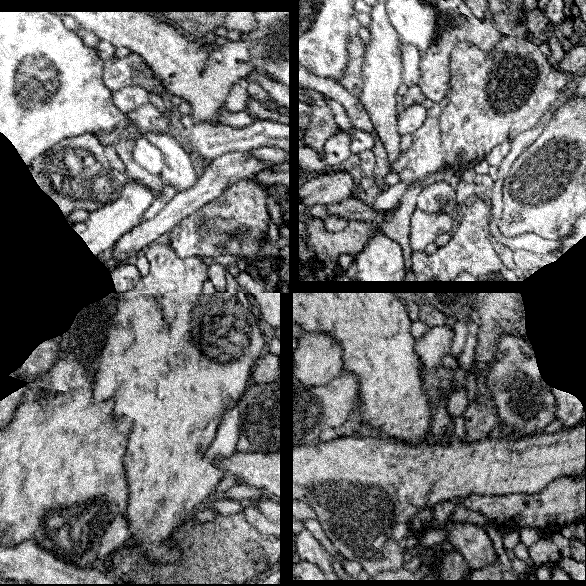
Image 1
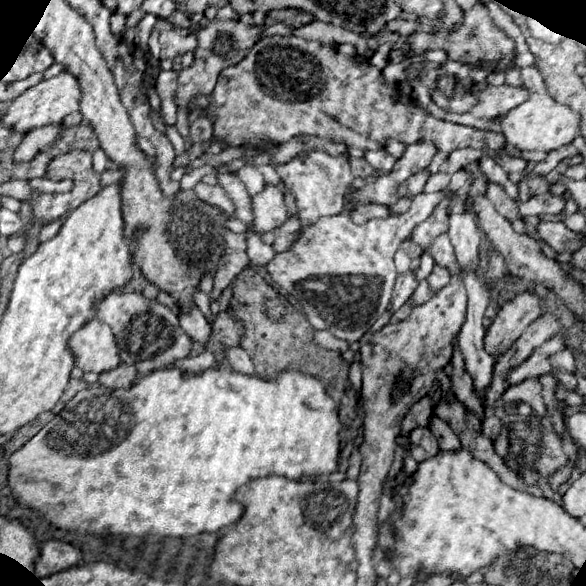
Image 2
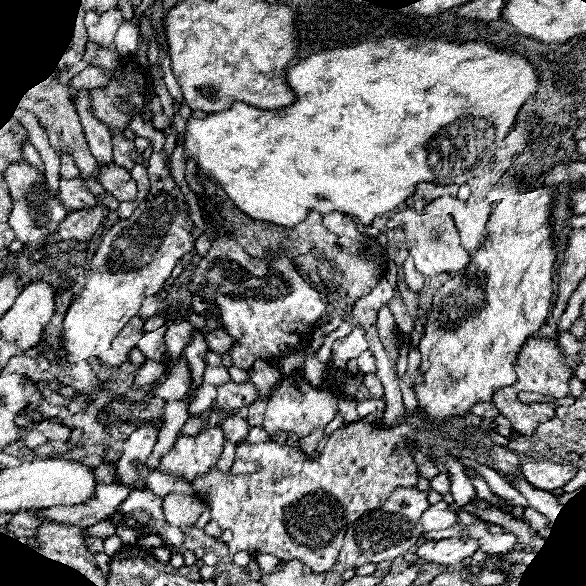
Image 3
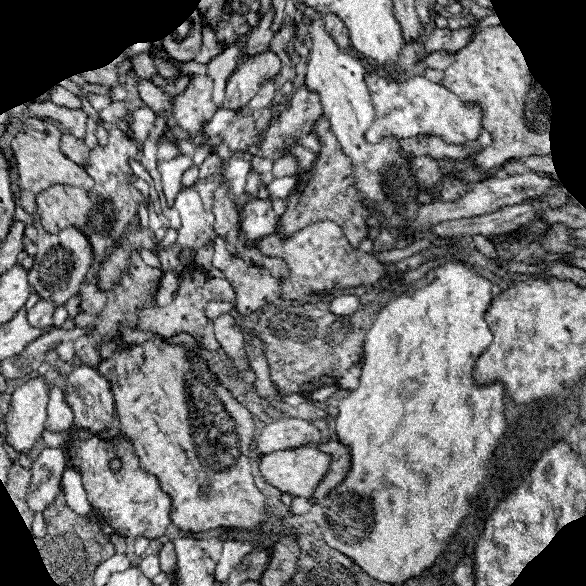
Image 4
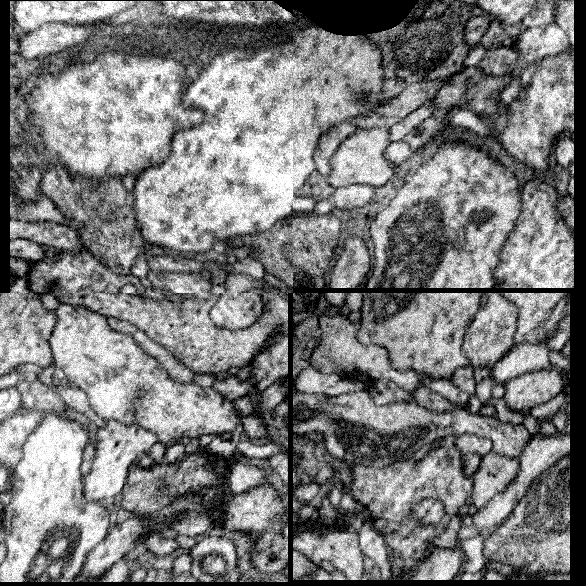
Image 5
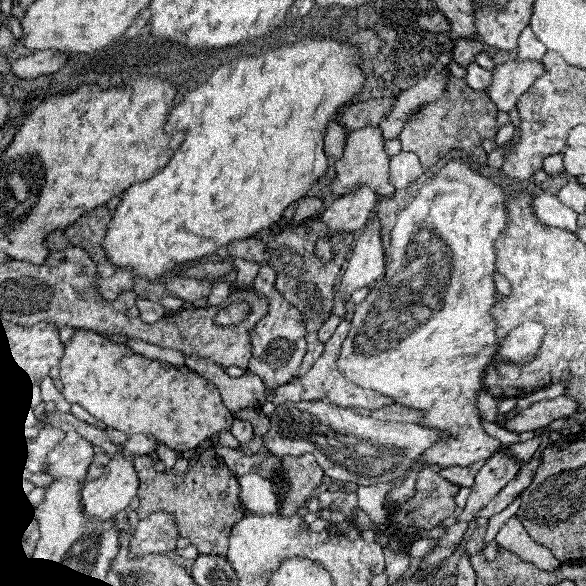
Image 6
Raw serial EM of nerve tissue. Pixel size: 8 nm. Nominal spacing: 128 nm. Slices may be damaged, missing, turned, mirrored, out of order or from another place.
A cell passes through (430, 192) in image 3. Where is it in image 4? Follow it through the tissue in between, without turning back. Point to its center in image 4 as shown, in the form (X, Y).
(338, 468)

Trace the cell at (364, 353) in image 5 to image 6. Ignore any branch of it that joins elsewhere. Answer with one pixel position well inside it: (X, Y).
(326, 381)

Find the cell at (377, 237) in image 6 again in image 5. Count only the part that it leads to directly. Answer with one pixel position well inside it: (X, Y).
(352, 267)

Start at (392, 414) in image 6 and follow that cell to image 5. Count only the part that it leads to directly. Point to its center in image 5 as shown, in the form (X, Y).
(431, 401)

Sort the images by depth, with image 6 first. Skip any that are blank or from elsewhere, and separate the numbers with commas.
6, 5, 4, 3, 2, 1

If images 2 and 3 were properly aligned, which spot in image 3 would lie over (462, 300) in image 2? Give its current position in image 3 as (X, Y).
(106, 304)

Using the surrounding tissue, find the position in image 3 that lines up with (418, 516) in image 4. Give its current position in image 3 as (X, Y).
(426, 90)

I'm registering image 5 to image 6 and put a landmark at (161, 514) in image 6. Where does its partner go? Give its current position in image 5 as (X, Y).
(147, 506)

